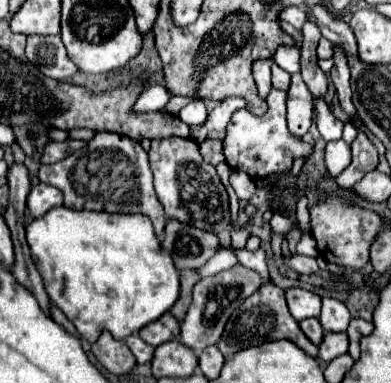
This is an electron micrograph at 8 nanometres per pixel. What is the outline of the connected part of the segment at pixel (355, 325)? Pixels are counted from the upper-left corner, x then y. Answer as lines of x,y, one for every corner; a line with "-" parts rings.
352,319
350,327
348,327
348,337
350,337
350,349
348,353
352,355
354,361
360,359
360,339
372,333
372,323
364,321
364,319

